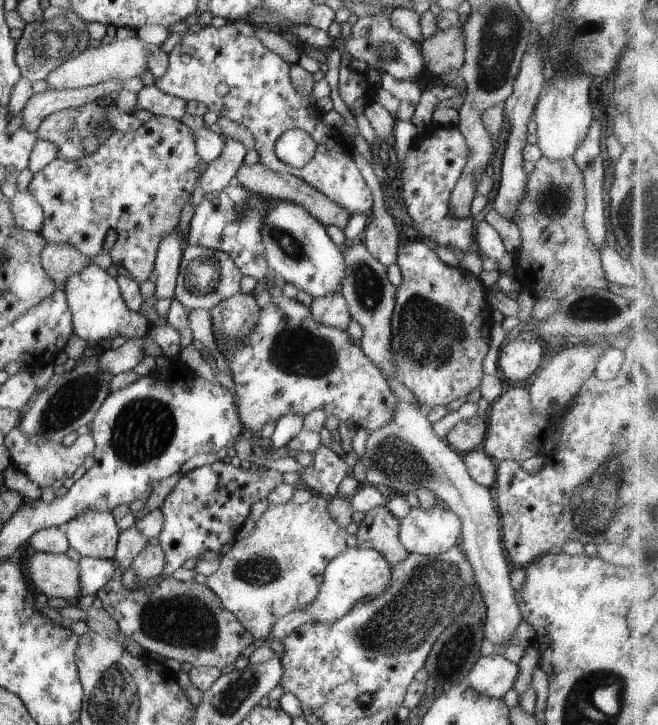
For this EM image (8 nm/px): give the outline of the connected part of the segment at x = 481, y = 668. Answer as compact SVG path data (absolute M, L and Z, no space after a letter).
M499 651L491 656L482 656L468 674L467 684L483 696L503 699L514 688L519 668L509 662Z

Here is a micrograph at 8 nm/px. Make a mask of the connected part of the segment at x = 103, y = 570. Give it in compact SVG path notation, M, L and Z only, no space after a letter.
M82 557L78 563L82 596L96 594L109 580L112 580L116 566L110 558Z

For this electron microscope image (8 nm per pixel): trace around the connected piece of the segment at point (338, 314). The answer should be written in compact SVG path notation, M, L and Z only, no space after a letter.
M340 292L313 298L309 310L314 320L326 327L346 331L351 322L351 315L346 299Z

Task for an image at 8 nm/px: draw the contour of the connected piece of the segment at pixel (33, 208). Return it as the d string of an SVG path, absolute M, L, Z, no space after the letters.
M29 191L16 192L14 198L10 198L10 206L12 218L18 228L40 233L44 222L44 211Z

